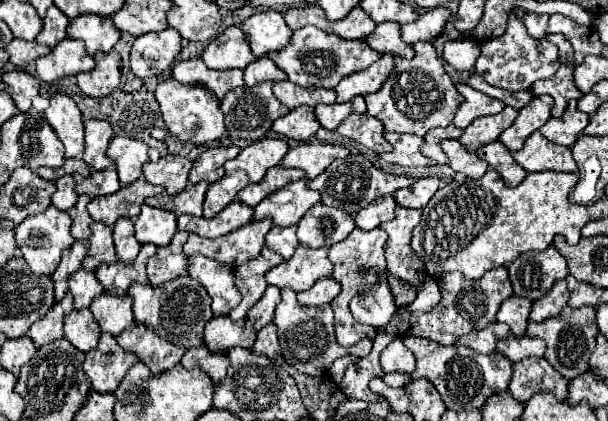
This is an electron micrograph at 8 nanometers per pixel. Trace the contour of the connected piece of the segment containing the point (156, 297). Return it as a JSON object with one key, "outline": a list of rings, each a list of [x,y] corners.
{"outline":[[[184,275],[158,287],[132,283],[128,289],[128,295],[134,299],[136,323],[152,327],[154,333],[158,333],[166,341],[172,341],[174,345],[180,345],[186,349],[202,345],[202,329],[206,321],[212,317],[212,313],[210,313],[210,297],[196,279],[192,279],[190,275]]]}

